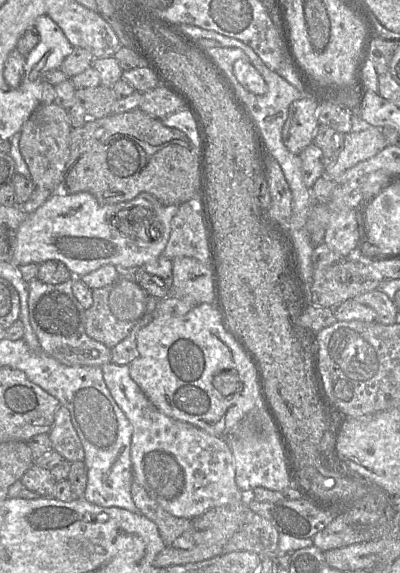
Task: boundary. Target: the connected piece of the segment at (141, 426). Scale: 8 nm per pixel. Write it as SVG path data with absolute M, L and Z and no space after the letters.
M109 362L104 364L102 367L104 381L106 383L107 388L109 389L113 399L120 407L120 409L124 412L128 420L133 426L133 435L132 435L132 445L131 445L131 462L133 469L133 480L139 483L147 492L147 494L152 498L155 502L157 502L166 512L169 514L186 519L194 519L209 509L226 506L226 505L234 505L239 504L241 502L245 502L246 493L241 491L235 481L235 464L234 458L231 452L231 449L227 443L226 437L216 437L208 434L207 432L189 424L186 422L174 420L164 413L162 413L144 394L144 392L140 389L140 387L132 380L129 373L129 365L117 365L113 362Z

